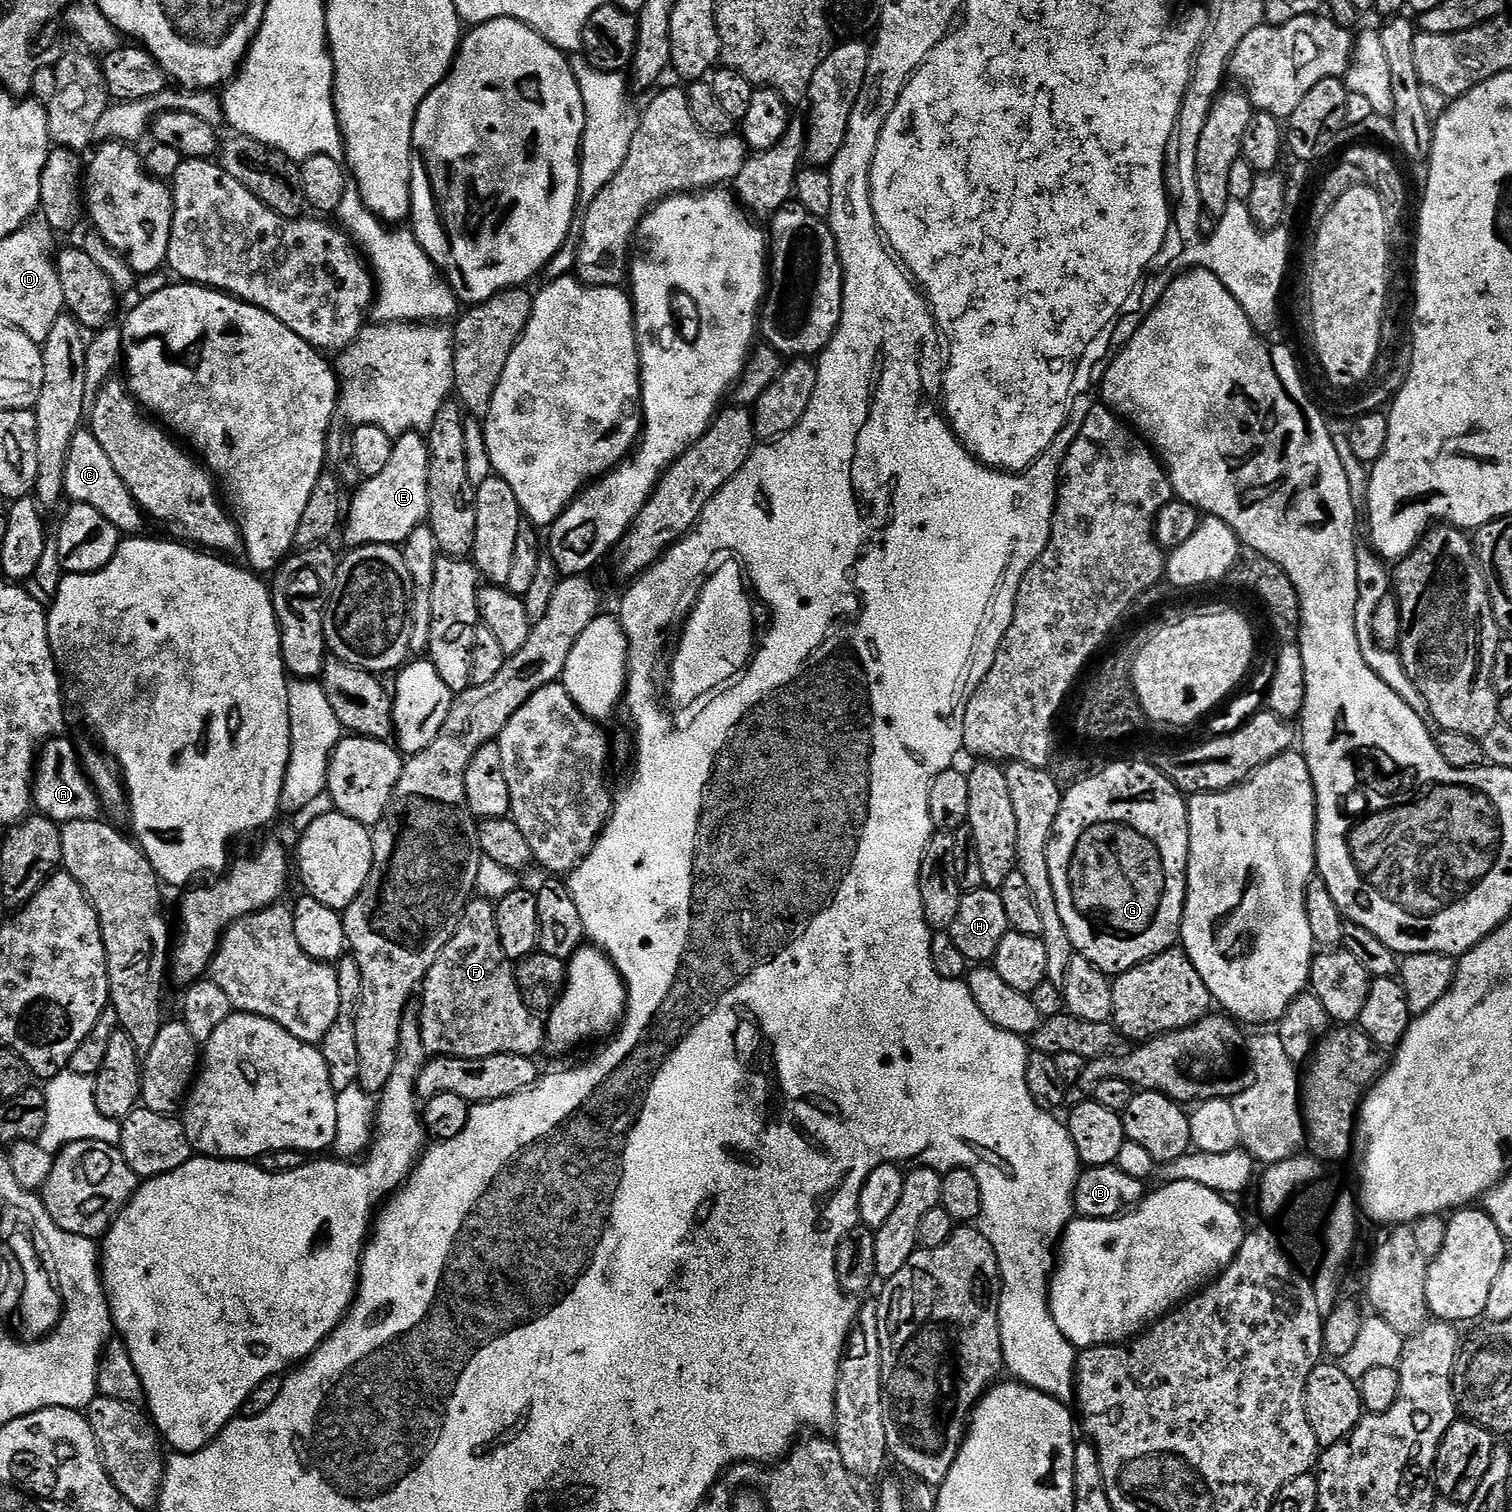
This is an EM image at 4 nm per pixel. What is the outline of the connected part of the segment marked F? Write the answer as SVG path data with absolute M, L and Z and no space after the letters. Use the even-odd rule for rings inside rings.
M469 900L450 942L446 942L442 954L434 958L434 966L430 966L430 970L424 975L424 983L418 992L418 1007L422 1046L426 1046L428 1055L432 1058L453 1056L473 1060L490 1058L494 1054L535 1057L536 1051L543 1049L546 1044L545 1021L537 1013L531 1012L526 1002L522 1002L522 994L518 994L516 969L513 961L502 950L502 942L498 938L496 905L490 900Z

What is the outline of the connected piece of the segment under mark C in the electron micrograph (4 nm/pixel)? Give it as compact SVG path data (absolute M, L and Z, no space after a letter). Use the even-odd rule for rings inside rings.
M81 430L74 434L74 442L70 442L70 454L66 458L67 499L77 504L94 506L106 522L110 522L122 534L140 534L146 525L146 517L134 502L134 494L126 490L122 478L118 478L118 470L114 470L110 458L98 446L98 438L94 438L91 430Z

